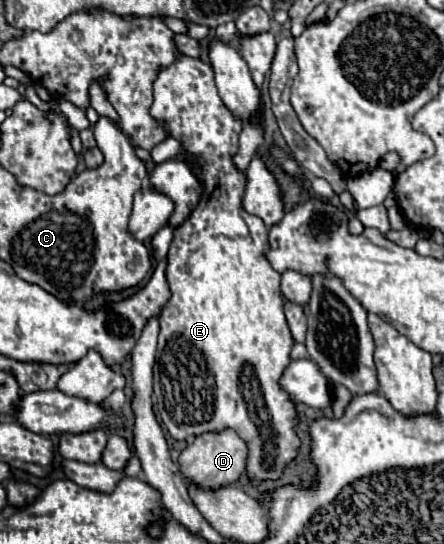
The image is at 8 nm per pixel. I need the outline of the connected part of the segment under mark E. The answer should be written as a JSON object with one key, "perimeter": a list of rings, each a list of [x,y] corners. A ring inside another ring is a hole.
{"perimeter":[[[177,54],[175,62],[167,68],[161,68],[157,72],[157,78],[153,82],[153,96],[155,96],[155,102],[151,106],[151,116],[163,124],[163,130],[167,132],[167,136],[175,138],[181,142],[181,150],[187,152],[191,158],[187,158],[187,162],[191,164],[191,170],[193,174],[197,176],[197,180],[201,182],[203,186],[203,194],[201,194],[201,200],[199,204],[195,206],[195,210],[189,214],[189,218],[177,226],[173,230],[173,242],[169,246],[169,254],[167,254],[167,270],[165,270],[165,276],[167,276],[167,282],[169,282],[169,288],[171,288],[171,298],[167,300],[167,304],[163,306],[161,310],[161,332],[159,332],[159,346],[157,346],[157,360],[155,360],[155,366],[153,366],[153,374],[155,374],[155,400],[157,400],[157,412],[161,414],[161,420],[163,424],[167,426],[169,434],[175,438],[175,440],[185,440],[189,436],[199,436],[203,432],[219,432],[223,428],[233,428],[247,444],[249,444],[249,458],[247,458],[247,472],[251,478],[257,478],[257,480],[277,480],[281,476],[281,470],[283,470],[283,464],[293,460],[295,454],[297,454],[297,448],[299,448],[299,440],[295,436],[295,424],[297,424],[297,414],[295,414],[295,406],[293,402],[289,400],[289,394],[281,390],[279,386],[279,378],[281,378],[281,372],[289,366],[291,358],[289,358],[289,352],[291,352],[291,346],[293,346],[293,338],[289,336],[289,326],[285,324],[285,314],[283,314],[283,296],[281,296],[281,290],[279,290],[279,280],[281,280],[281,274],[275,272],[269,264],[269,260],[265,258],[265,252],[269,250],[269,240],[267,240],[267,232],[269,228],[265,226],[265,222],[259,218],[259,216],[253,216],[249,212],[243,210],[241,206],[241,200],[243,200],[243,192],[245,192],[245,184],[247,184],[247,176],[243,170],[239,170],[235,164],[233,164],[233,156],[237,154],[239,150],[239,134],[241,134],[241,128],[243,128],[243,122],[223,104],[219,92],[217,92],[217,86],[213,84],[213,70],[209,68],[207,62],[203,62],[201,58],[191,58],[191,56],[185,56],[185,54]]]}

